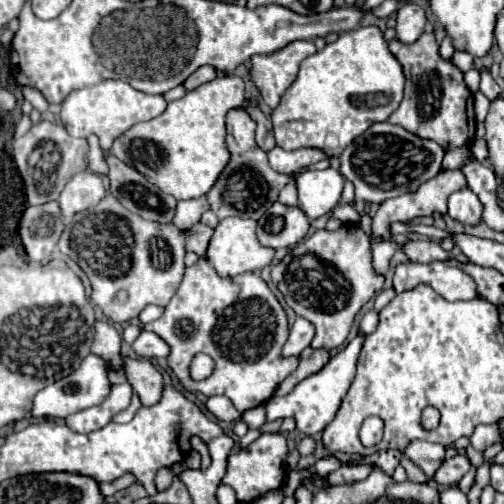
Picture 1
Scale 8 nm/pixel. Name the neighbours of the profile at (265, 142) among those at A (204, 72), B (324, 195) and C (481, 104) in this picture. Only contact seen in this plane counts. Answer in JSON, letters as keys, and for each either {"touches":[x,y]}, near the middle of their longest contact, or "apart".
{"A":"apart","B":"apart","C":"apart"}

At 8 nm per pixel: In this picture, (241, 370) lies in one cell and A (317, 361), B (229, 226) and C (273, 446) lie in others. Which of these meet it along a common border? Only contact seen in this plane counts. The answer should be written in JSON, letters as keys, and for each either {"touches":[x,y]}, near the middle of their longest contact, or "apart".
{"A":{"touches":[287,376]},"B":{"touches":[227,276]},"C":"apart"}

